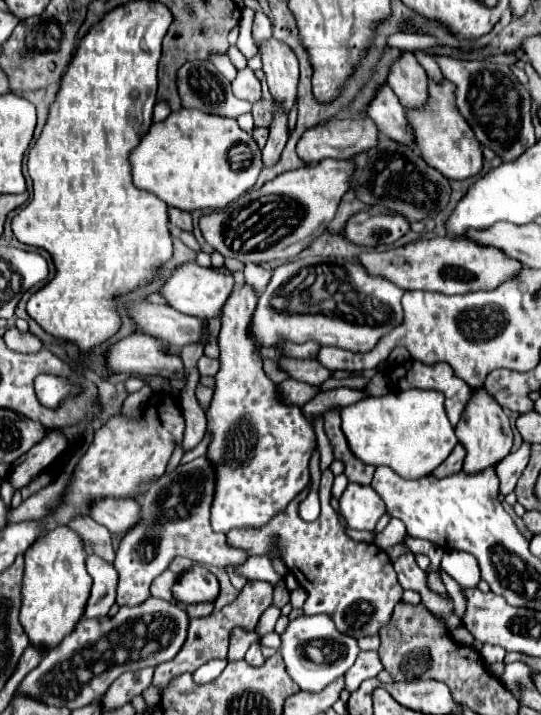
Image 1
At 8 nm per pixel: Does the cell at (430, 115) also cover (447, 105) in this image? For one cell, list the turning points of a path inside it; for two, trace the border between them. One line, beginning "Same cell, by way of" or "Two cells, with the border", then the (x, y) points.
Same cell, by way of (438, 111)

